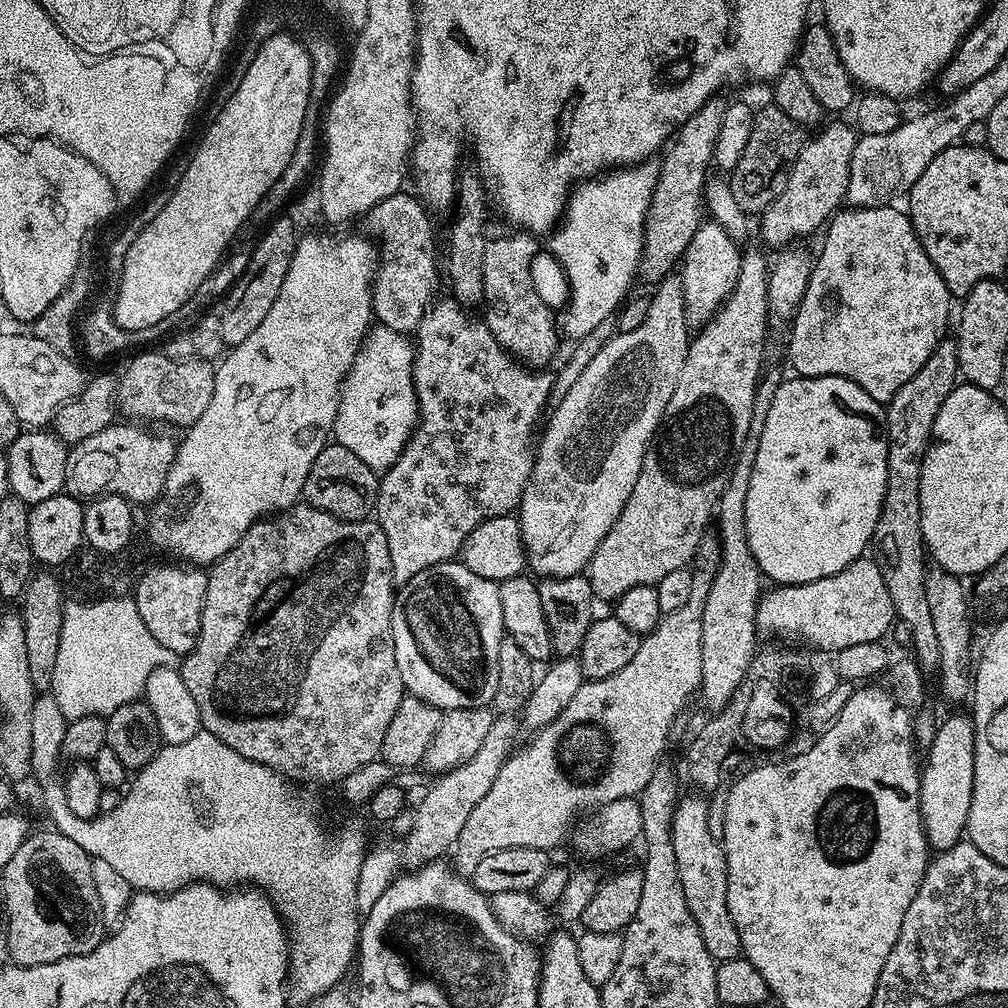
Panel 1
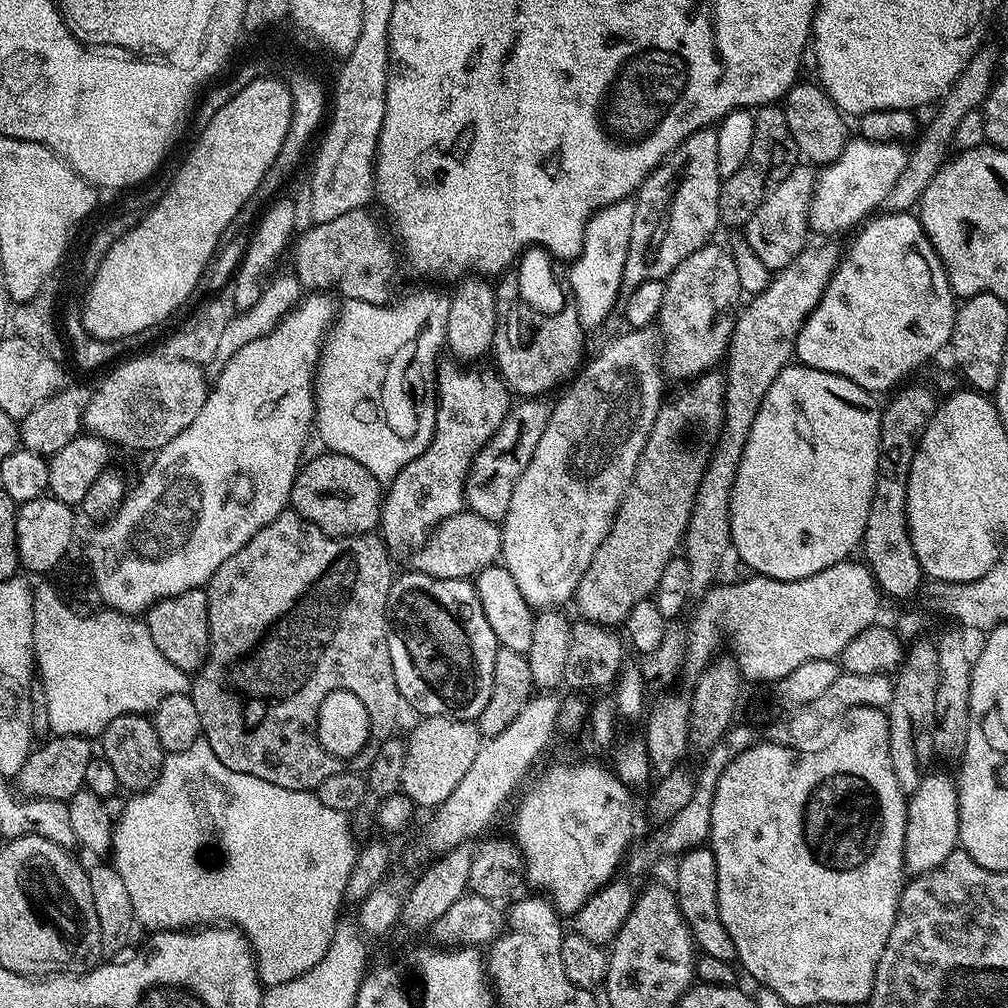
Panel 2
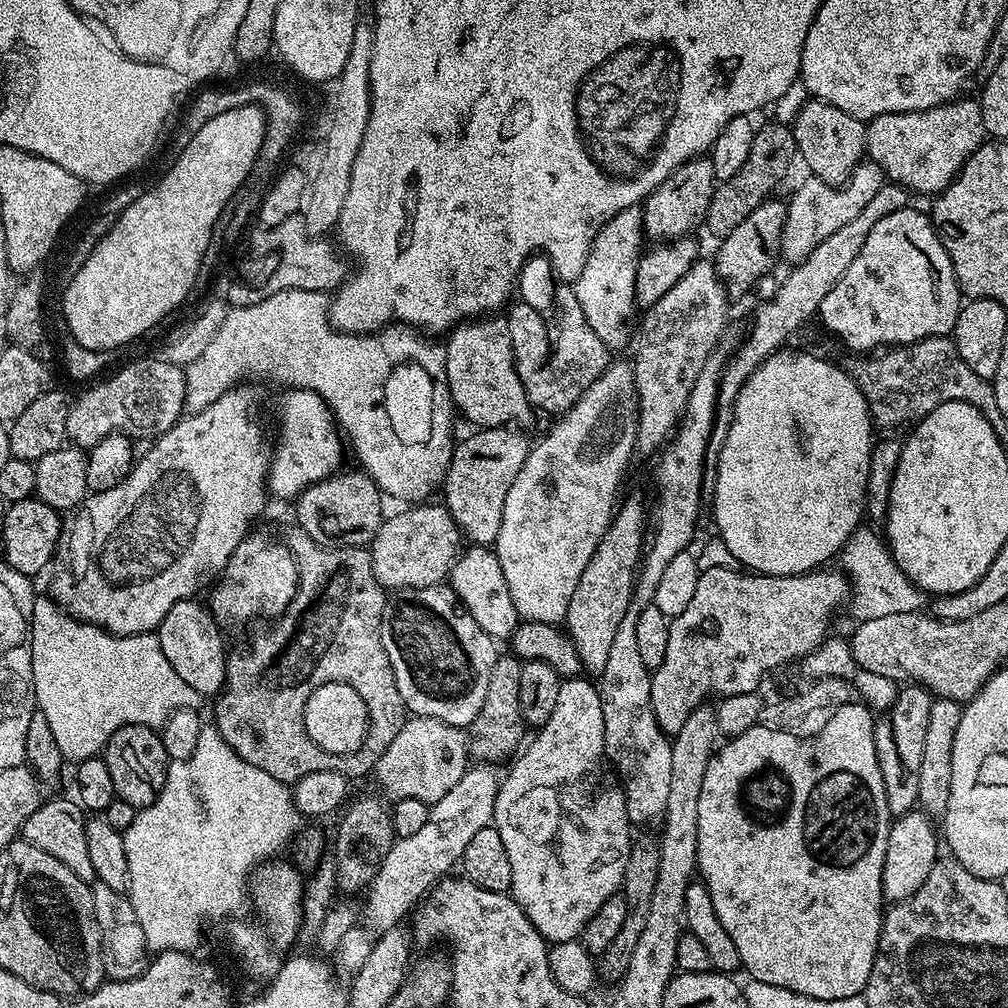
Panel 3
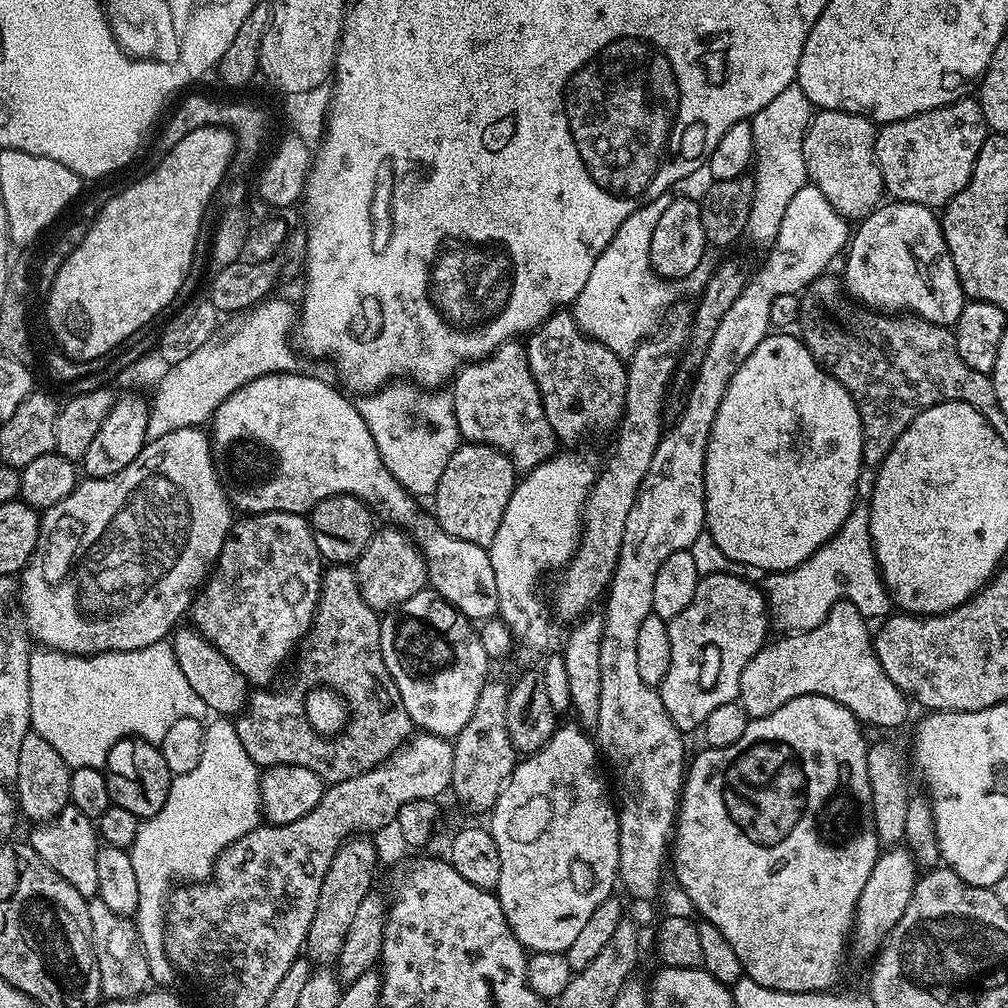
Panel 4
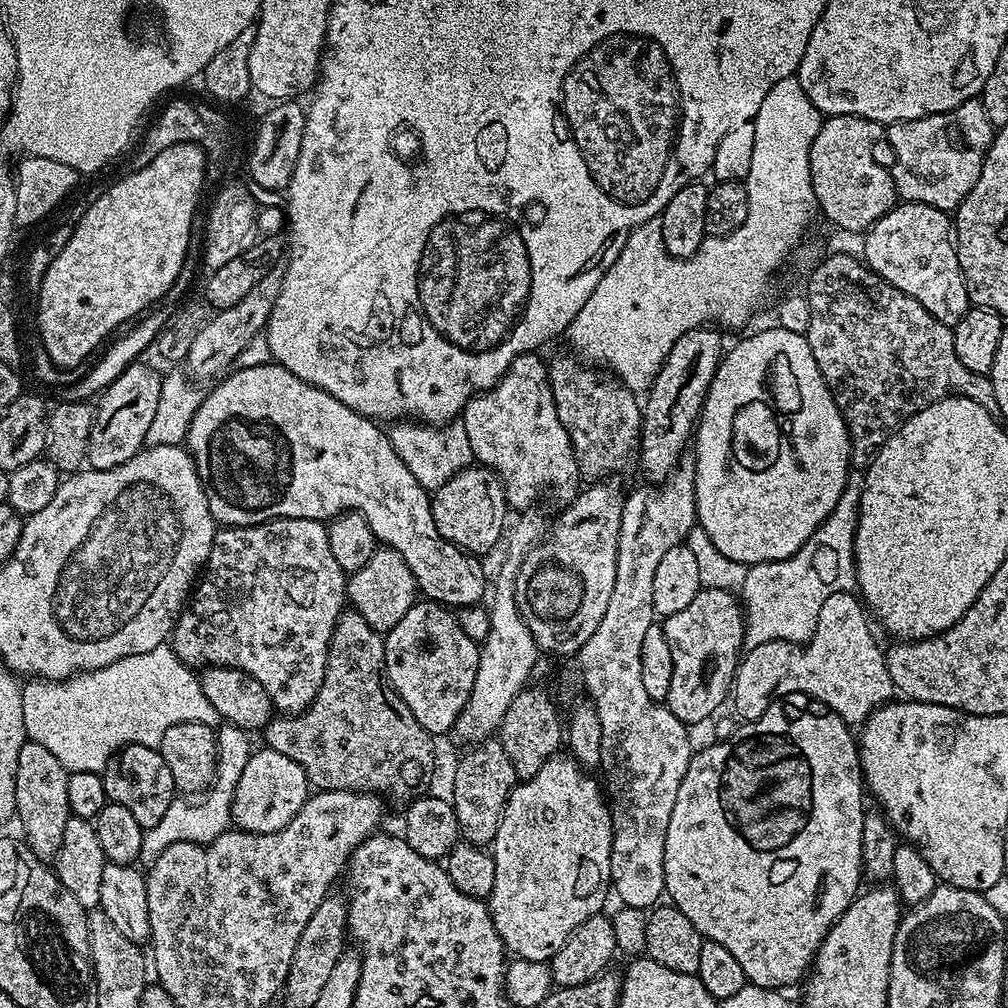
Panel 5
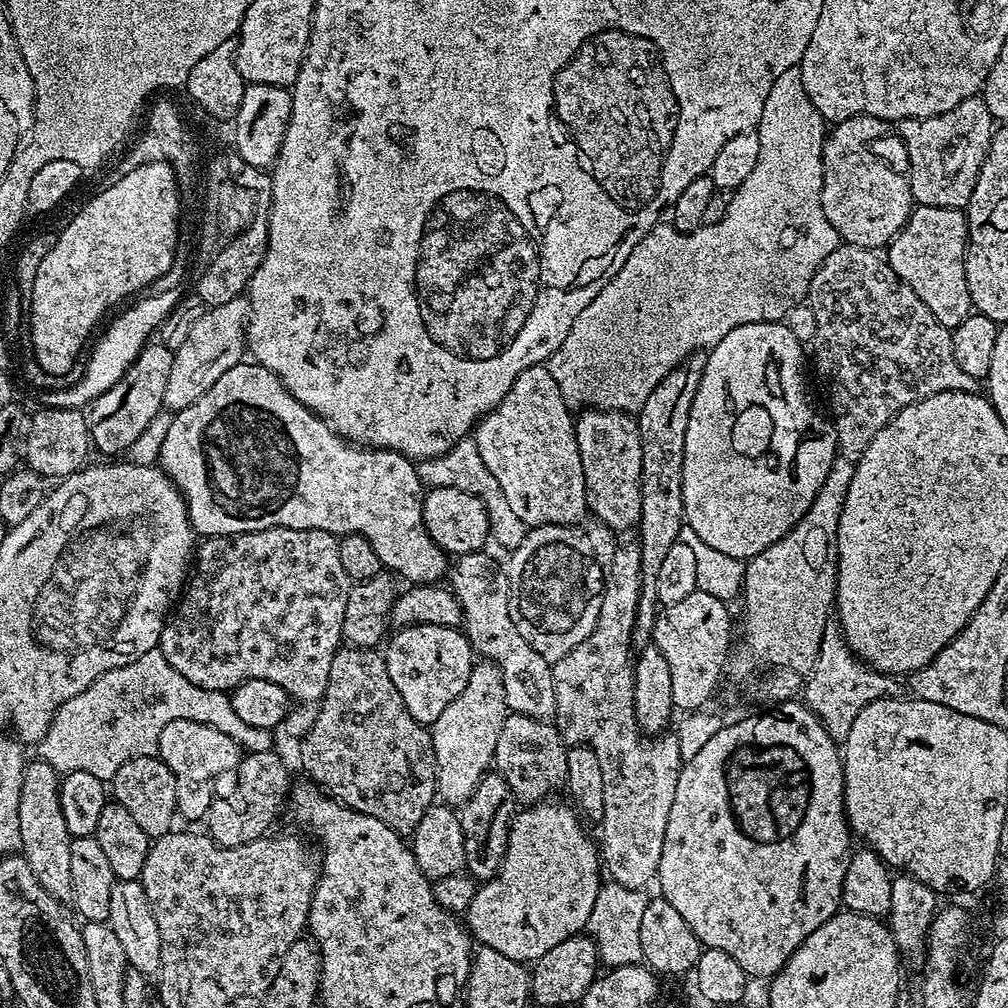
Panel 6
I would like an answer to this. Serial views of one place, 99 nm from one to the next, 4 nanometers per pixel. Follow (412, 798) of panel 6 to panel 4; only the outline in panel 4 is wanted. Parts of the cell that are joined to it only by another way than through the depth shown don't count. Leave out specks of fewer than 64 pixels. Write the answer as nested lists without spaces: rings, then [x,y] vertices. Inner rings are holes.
[[[332,566],[324,573],[324,580],[320,583],[320,601],[316,607],[316,613],[312,619],[312,625],[309,626],[307,634],[298,645],[298,651],[295,653],[294,661],[296,660],[296,680],[308,690],[313,686],[323,686],[331,688],[333,691],[340,693],[348,704],[349,718],[338,738],[329,738],[322,736],[311,728],[310,722],[307,721],[307,716],[304,713],[304,697],[305,693],[296,688],[284,688],[281,692],[268,692],[272,690],[256,690],[249,695],[248,703],[244,705],[244,711],[235,717],[234,723],[238,730],[238,739],[242,742],[242,746],[246,746],[246,754],[250,754],[250,758],[261,769],[273,768],[279,764],[293,764],[294,766],[306,766],[310,770],[314,770],[314,774],[318,774],[329,785],[342,782],[346,778],[354,778],[358,774],[366,774],[371,768],[377,768],[384,760],[389,760],[391,756],[404,747],[404,743],[408,741],[409,736],[413,735],[414,725],[410,714],[406,714],[406,706],[402,706],[402,694],[398,694],[398,686],[394,682],[394,678],[390,678],[390,670],[386,670],[386,662],[382,658],[382,646],[380,645],[380,622],[381,617],[376,609],[372,608],[364,601],[362,590],[359,586],[359,580],[356,577],[355,571],[348,566]]]

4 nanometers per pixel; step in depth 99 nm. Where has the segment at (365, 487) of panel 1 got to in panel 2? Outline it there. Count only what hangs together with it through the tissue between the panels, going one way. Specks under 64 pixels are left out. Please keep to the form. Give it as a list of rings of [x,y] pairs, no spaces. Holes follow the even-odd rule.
[[[327,450],[321,453],[321,456],[301,463],[288,499],[291,511],[306,518],[306,522],[314,522],[314,526],[328,536],[375,533],[380,522],[380,510],[384,507],[381,481],[376,480],[366,466],[354,462],[354,458],[346,458],[346,454]]]

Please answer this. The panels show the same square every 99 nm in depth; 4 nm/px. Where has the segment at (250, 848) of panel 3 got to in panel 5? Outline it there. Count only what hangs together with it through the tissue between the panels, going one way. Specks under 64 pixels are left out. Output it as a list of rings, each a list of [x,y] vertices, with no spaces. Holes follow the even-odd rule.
[[[224,722],[216,732],[216,776],[210,787],[199,798],[177,798],[173,800],[170,810],[158,821],[158,826],[147,829],[142,842],[140,860],[151,862],[166,850],[166,846],[174,846],[174,842],[194,842],[208,844],[223,832],[229,831],[232,824],[232,799],[236,793],[238,782],[242,778],[242,770],[246,770],[246,762],[250,755],[248,748],[249,733],[245,729]]]

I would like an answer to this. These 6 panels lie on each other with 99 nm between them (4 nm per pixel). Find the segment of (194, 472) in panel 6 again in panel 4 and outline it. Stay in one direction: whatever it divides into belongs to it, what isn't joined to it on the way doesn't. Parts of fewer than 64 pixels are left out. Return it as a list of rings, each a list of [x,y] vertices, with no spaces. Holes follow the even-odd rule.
[[[300,370],[294,372],[275,372],[274,374],[266,374],[262,378],[254,378],[254,382],[248,382],[246,386],[234,390],[234,394],[230,394],[230,398],[226,398],[226,402],[222,402],[222,406],[218,406],[215,416],[212,417],[210,421],[212,451],[215,459],[219,461],[223,471],[226,473],[226,491],[229,500],[232,502],[233,509],[239,510],[244,514],[255,514],[258,512],[298,512],[308,514],[311,513],[312,507],[315,504],[331,496],[353,496],[354,498],[358,498],[362,503],[367,504],[373,513],[380,515],[381,512],[388,519],[385,521],[389,525],[403,528],[415,540],[416,545],[420,547],[420,553],[424,555],[425,562],[428,563],[428,584],[431,591],[437,592],[441,598],[446,602],[450,602],[462,615],[467,616],[473,622],[483,622],[493,619],[499,613],[500,603],[498,602],[498,585],[494,578],[494,566],[490,566],[487,547],[482,544],[462,542],[458,538],[446,534],[446,530],[442,530],[442,526],[437,522],[435,515],[428,513],[427,516],[416,505],[419,504],[417,497],[409,496],[408,491],[398,482],[398,478],[394,478],[394,474],[390,474],[390,470],[386,470],[386,462],[382,460],[382,454],[378,452],[378,446],[374,444],[374,434],[370,434],[370,426],[366,426],[359,407],[353,401],[351,404],[347,400],[349,397],[335,383],[333,383],[334,385],[327,384],[326,381],[319,380],[316,376],[303,376],[302,373],[303,371]]]

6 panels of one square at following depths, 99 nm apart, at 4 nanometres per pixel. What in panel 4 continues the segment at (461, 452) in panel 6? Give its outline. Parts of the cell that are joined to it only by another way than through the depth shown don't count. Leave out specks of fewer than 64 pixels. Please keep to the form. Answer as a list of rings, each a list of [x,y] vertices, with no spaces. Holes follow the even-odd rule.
[[[393,382],[377,392],[361,395],[358,407],[366,426],[370,426],[370,434],[374,434],[374,444],[386,462],[386,470],[398,478],[409,496],[435,497],[438,478],[442,478],[446,462],[462,443],[451,395],[411,382]]]

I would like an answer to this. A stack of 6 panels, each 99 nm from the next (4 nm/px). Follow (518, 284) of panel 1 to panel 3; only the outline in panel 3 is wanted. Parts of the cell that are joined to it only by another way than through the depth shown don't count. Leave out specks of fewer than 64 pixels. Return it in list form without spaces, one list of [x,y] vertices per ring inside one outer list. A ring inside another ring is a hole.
[[[559,283],[555,290],[554,313],[558,316],[560,334],[557,338],[545,338],[542,330],[528,330],[521,324],[520,317],[511,317],[512,349],[515,354],[515,368],[518,370],[528,400],[537,411],[544,411],[553,416],[564,415],[599,378],[610,363],[610,350],[598,334],[591,330],[586,314],[578,303],[575,287],[569,283]]]

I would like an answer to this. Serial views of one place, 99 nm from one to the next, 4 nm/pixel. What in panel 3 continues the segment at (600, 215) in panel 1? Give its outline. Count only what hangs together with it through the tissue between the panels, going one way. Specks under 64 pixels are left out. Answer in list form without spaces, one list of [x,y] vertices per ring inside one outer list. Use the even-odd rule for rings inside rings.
[[[639,207],[614,214],[614,218],[598,230],[586,258],[586,266],[582,266],[582,274],[578,274],[574,281],[578,303],[591,330],[598,334],[609,350],[623,346],[624,323],[631,318],[632,312],[637,311],[634,280],[645,244],[644,214]]]

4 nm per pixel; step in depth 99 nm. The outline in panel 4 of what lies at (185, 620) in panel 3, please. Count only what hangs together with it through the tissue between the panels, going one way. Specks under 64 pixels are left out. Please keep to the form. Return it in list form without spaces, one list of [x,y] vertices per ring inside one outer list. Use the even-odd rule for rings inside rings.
[[[177,627],[171,633],[170,643],[178,667],[182,669],[186,682],[190,682],[194,694],[198,694],[205,709],[217,717],[232,718],[243,712],[250,695],[248,679],[236,669],[230,658],[226,658],[226,654],[219,652],[208,639],[196,631],[195,627],[184,627]]]

